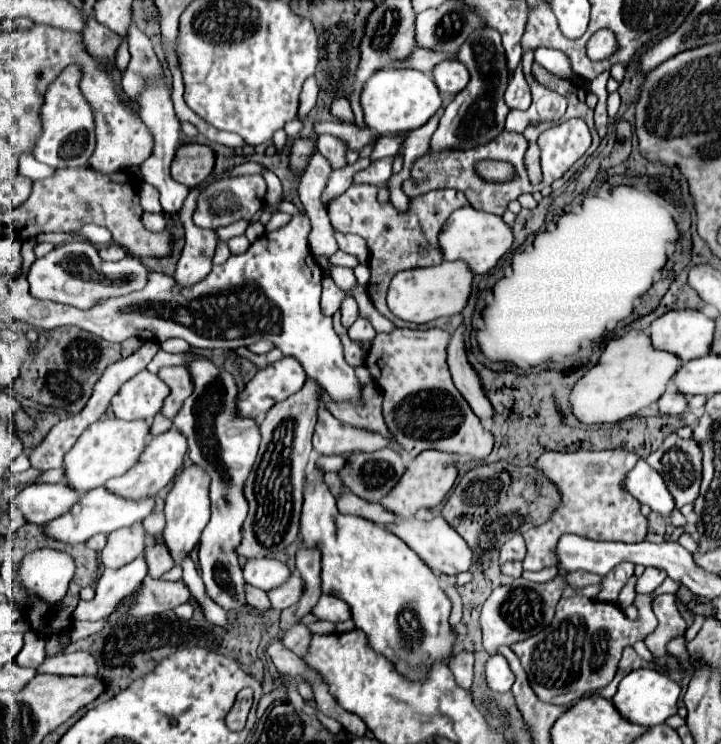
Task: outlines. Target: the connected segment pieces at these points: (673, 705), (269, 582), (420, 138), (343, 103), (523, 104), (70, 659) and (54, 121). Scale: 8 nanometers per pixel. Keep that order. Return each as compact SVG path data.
M637 669L637 671L631 671L629 675L623 677L623 681L619 683L619 689L617 689L615 697L613 697L613 705L631 723L653 727L653 725L659 725L667 717L677 713L679 695L681 695L681 687L673 679L669 679L667 675L657 673L653 669Z
M249 559L243 567L243 577L263 591L271 591L291 577L291 569L277 559Z
M433 115L423 127L415 129L413 133L409 133L409 137L405 139L403 143L403 171L409 173L409 167L413 165L415 159L419 159L423 153L429 151L429 141L431 141L431 135L435 133L439 125L439 117Z
M337 95L331 103L331 115L337 117L339 121L343 123L355 123L355 117L353 117L353 111L351 111L351 105L349 105L349 99L345 95Z
M517 67L515 73L513 73L513 79L509 81L507 91L505 91L505 103L507 103L511 109L527 109L527 107L529 107L529 101L531 101L529 85L527 85L527 81L525 81L523 69Z
M61 651L49 659L37 669L39 673L53 673L53 675L95 675L97 671L95 657L89 651L75 651L67 653Z
M69 65L51 83L41 109L43 135L33 151L35 159L51 167L87 167L95 151L95 113L79 91L79 67Z

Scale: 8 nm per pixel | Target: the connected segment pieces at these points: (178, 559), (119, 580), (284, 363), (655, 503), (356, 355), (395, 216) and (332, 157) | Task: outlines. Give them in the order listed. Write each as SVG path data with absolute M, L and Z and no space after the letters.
M191 465L191 467L185 467L173 489L169 491L167 495L167 503L165 503L165 519L167 519L167 525L165 525L165 531L163 531L163 539L165 539L165 545L167 549L171 551L171 557L175 559L175 567L181 567L183 559L191 553L191 549L199 543L199 537L205 529L205 525L209 523L209 481L207 481L207 473L201 471L197 465Z
M143 557L117 571L105 571L95 585L95 597L91 601L79 601L75 607L73 621L101 621L111 615L125 597L135 593L145 575L147 563Z
M283 357L259 369L255 377L239 393L239 415L259 417L265 415L275 403L297 393L307 375L295 357Z
M639 459L633 471L629 471L625 479L625 489L639 501L649 505L655 513L663 515L665 519L671 519L671 513L675 511L675 499L671 499L671 493L667 491L667 485L663 483L663 477L645 463L645 459Z
M337 311L335 315L333 315L333 327L335 327L335 331L337 331L337 335L339 335L339 339L341 339L341 343L343 343L343 349L345 349L345 359L347 359L347 363L349 365L359 365L359 363L363 363L363 359L365 359L365 353L359 349L359 347L355 347L355 343L349 339L349 335L347 335L347 329L341 325L341 313Z
M361 183L351 185L343 195L329 199L327 213L333 229L337 229L339 233L355 233L367 241L371 253L371 281L367 285L367 293L375 309L391 321L391 311L387 309L385 297L393 275L401 269L439 265L443 261L443 251L439 247L439 231L455 209L467 205L467 197L461 191L441 189L411 199L411 211L407 215L401 215L391 203L379 205L375 185Z
M319 135L317 139L317 147L319 147L319 153L325 155L333 169L339 169L339 167L345 167L345 153L343 153L343 145L347 145L341 137L335 137L335 135Z

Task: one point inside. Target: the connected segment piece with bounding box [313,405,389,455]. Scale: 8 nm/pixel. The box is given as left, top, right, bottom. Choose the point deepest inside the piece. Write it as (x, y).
(331, 437)

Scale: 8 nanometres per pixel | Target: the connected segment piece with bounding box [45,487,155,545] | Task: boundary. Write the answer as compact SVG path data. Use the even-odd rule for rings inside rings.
M97 487L97 489L89 491L87 495L83 495L83 499L79 499L79 503L75 503L75 507L69 513L49 521L45 525L45 533L49 537L61 539L71 545L85 543L95 533L113 533L121 527L131 527L133 523L149 517L153 511L155 511L155 497L151 497L151 495L147 499L123 499L121 495L107 491L107 487Z

